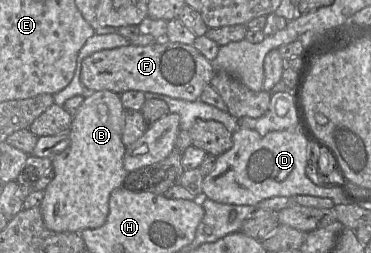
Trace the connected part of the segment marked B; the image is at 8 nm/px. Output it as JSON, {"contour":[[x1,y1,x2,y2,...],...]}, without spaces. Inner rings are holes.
{"contour":[[111,91,89,92,82,104,72,115,69,129,69,146,51,159,54,178,43,191,40,204,45,226,53,231,81,232,84,229,101,227,109,213,109,197,111,192,123,186,126,175,124,168,125,145,122,142,124,128,124,107,120,95]]}

